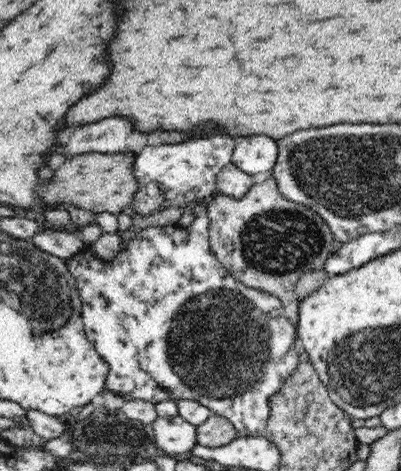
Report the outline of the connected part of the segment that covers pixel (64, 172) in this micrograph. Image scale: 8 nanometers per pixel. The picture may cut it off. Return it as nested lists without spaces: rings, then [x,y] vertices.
[[[98,153],[74,156],[70,160],[66,159],[60,168],[56,168],[50,178],[39,179],[33,189],[35,195],[46,202],[49,208],[64,208],[64,204],[69,204],[78,210],[86,210],[92,214],[102,212],[120,214],[122,211],[127,211],[137,189],[133,168],[132,154]]]

